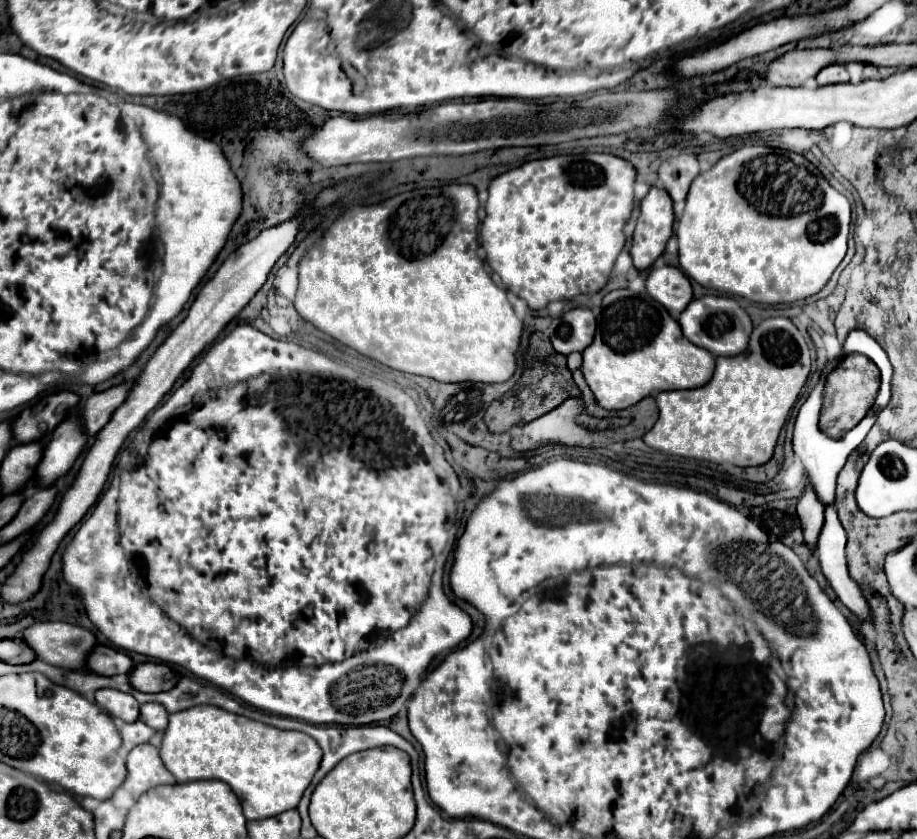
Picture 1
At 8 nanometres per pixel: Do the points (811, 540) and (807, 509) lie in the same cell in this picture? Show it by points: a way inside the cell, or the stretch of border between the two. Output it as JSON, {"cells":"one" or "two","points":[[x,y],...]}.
{"cells":"one","points":[[811,525]]}

